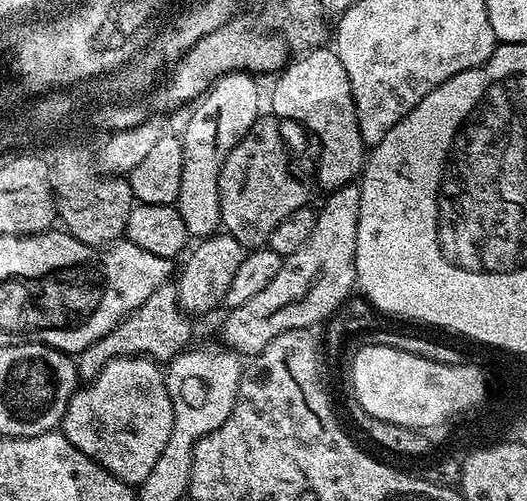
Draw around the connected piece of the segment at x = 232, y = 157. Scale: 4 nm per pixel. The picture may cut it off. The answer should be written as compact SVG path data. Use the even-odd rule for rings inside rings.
M255 127L250 130L236 147L224 159L224 167L220 171L218 187L220 191L220 215L222 216L221 228L237 239L247 251L265 246L269 242L272 231L292 211L303 208L307 204L306 189L294 178L290 170L290 157L286 154L286 145L282 142L282 133L278 129L262 129Z

